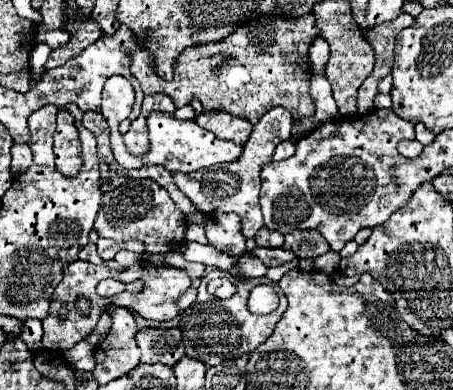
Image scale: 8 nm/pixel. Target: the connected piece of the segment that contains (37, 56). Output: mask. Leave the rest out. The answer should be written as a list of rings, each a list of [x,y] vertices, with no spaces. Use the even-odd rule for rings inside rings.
[[[36,44],[34,52],[32,52],[32,56],[30,56],[30,70],[32,70],[32,78],[34,78],[36,82],[38,82],[38,80],[42,78],[42,74],[46,72],[46,70],[44,70],[44,64],[46,64],[50,52],[52,52],[52,50],[50,50],[46,44]]]

